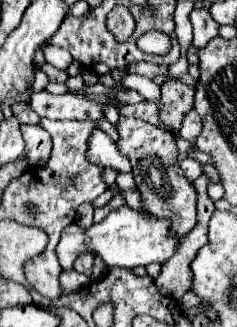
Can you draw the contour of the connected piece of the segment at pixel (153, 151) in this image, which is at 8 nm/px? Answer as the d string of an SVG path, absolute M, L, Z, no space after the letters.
M121 117L117 123L119 133L119 151L127 157L133 167L133 177L137 191L141 193L143 207L161 217L171 217L175 221L177 237L183 237L195 225L195 207L197 207L197 191L193 181L187 181L183 175L177 155L179 149L175 145L175 135L163 127L155 127L143 119L135 117Z

